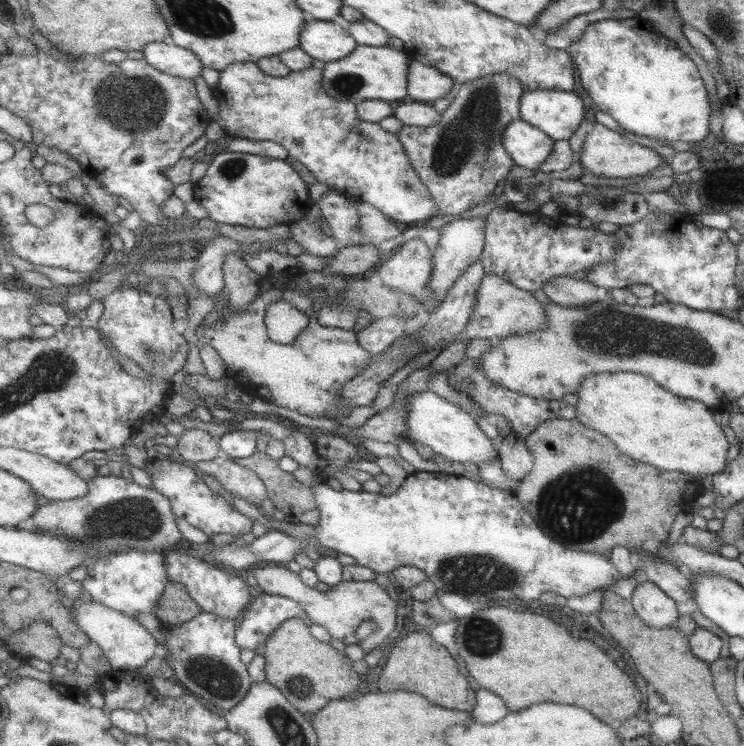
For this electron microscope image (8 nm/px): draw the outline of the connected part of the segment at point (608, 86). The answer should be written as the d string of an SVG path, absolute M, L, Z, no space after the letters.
M635 16L627 19L606 19L590 23L577 42L574 41L573 44L569 46L568 51L572 54L574 65L577 65L580 71L580 82L582 82L584 90L586 90L592 98L594 108L610 114L612 118L614 118L622 128L626 128L628 132L634 132L634 134L640 134L640 136L648 136L648 138L656 138L656 140L662 139L662 141L696 143L702 142L710 133L709 120L712 105L709 99L709 92L705 87L704 79L700 74L697 64L685 52L682 52L678 47L676 48L667 36L658 34L650 21Z

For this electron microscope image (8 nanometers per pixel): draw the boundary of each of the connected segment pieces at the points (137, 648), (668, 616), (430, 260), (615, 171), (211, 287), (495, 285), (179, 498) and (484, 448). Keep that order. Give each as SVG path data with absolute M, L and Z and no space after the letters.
M81 600L71 603L71 605L78 625L82 627L86 634L90 635L92 640L102 646L114 669L136 671L137 668L146 666L150 658L161 654L161 645L158 638L146 626L142 626L136 616L127 615L125 612L96 600Z
M643 579L631 598L637 615L652 628L670 628L678 620L677 602L652 581Z
M416 238L401 245L388 261L377 267L377 272L385 284L410 293L434 312L442 306L429 286L434 267L435 252L424 240Z
M594 122L592 132L586 136L586 142L581 148L578 158L585 168L585 172L596 174L596 176L606 176L606 178L630 178L632 176L642 176L653 172L663 161L669 162L666 158L654 151L620 136L618 132Z
M224 234L203 244L202 255L195 270L199 291L214 298L222 292L222 287L226 288L224 270L229 252L240 256L247 254L239 240Z
M487 274L479 290L478 306L471 325L456 339L489 338L502 341L514 335L530 335L536 331L546 331L547 326L548 315L545 308L531 291L516 288L515 284L498 274Z
M151 459L147 462L149 475L153 480L154 490L166 495L173 504L174 512L179 518L203 530L209 536L214 534L231 534L234 537L250 534L254 530L255 520L242 514L232 503L226 501L226 497L216 494L195 468L186 466L180 461Z
M420 391L408 400L410 436L409 440L415 447L424 444L426 452L436 452L450 460L461 463L473 462L493 463L500 455L500 445L497 440L488 438L488 434L480 428L476 417L462 406L454 404L436 391Z

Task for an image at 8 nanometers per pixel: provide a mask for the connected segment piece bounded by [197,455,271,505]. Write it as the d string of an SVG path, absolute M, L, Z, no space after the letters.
M227 455L216 460L198 462L197 466L204 473L215 477L233 496L241 497L252 505L262 504L264 500L271 498L268 486L258 472L250 470Z

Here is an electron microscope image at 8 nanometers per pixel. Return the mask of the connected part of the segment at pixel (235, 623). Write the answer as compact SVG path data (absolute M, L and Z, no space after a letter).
M206 611L193 619L184 626L163 626L167 635L168 663L175 669L175 679L190 692L227 712L242 703L255 685L237 639L240 621Z

